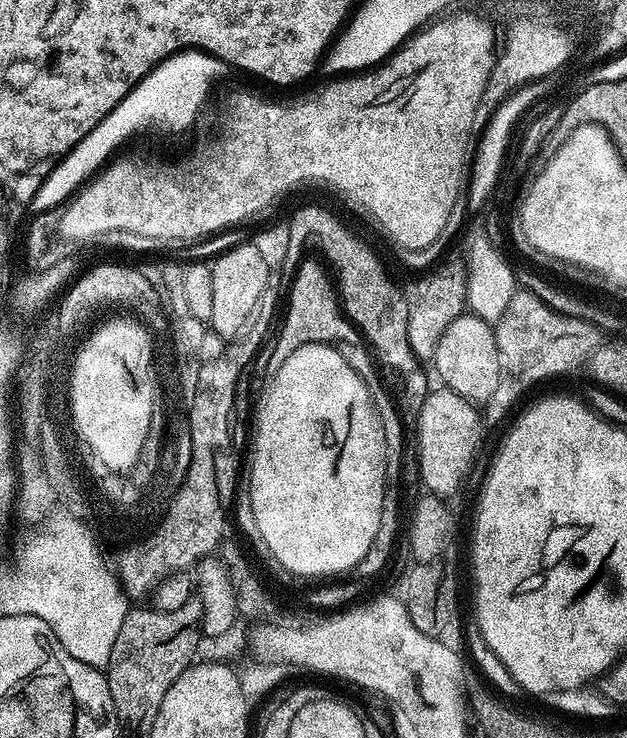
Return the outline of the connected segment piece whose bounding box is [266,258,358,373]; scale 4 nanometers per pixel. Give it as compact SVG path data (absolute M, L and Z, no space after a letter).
M304 258L296 267L295 275L291 277L292 289L287 289L286 304L288 300L288 309L283 309L282 320L284 316L284 325L279 328L274 336L272 344L273 354L270 357L267 371L274 373L280 369L282 362L298 350L298 346L307 344L331 344L333 346L345 346L358 340L358 329L347 316L338 295L337 285L330 275L329 269L323 263L319 264L316 260Z

